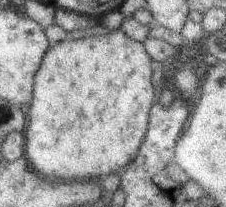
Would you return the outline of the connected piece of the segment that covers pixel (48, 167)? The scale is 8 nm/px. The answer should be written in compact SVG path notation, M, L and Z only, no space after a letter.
M115 29L107 36L87 37L80 40L75 40L71 36L68 36L63 41L52 43L50 48L45 52L41 67L35 74L33 97L25 115L25 127L21 131L24 135L23 156L33 171L40 173L46 178L53 178L55 180L81 180L82 182L101 181L112 173L125 171L128 165L138 156L141 144L147 133L150 109L155 102L159 101L158 94L155 93L155 87L151 82L151 74L153 73L151 62L152 59L144 49L143 43L136 42L127 37L121 29Z

